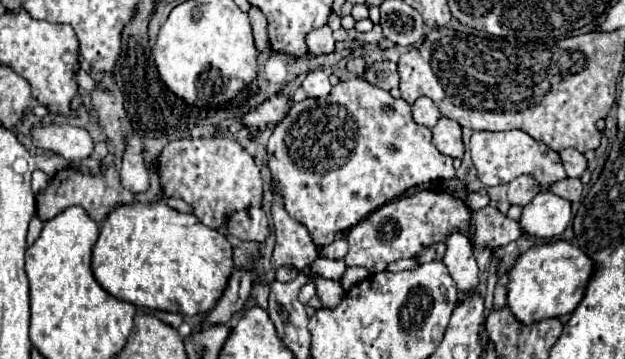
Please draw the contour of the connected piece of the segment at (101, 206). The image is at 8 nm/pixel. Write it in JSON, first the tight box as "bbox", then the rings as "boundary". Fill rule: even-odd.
{"bbox":[36,155,134,223],"boundary":[[[108,155],[102,159],[108,169],[102,173],[102,175],[84,175],[76,169],[64,169],[60,173],[54,175],[54,179],[50,181],[48,189],[36,197],[36,209],[38,209],[38,215],[42,217],[42,221],[48,221],[52,219],[54,215],[58,215],[60,211],[72,207],[72,205],[82,205],[86,209],[86,213],[96,221],[96,223],[102,223],[106,219],[108,213],[112,213],[116,207],[120,205],[132,205],[134,203],[134,193],[130,193],[128,189],[122,187],[120,183],[120,175],[116,171],[116,165],[114,165],[114,155]]]}

